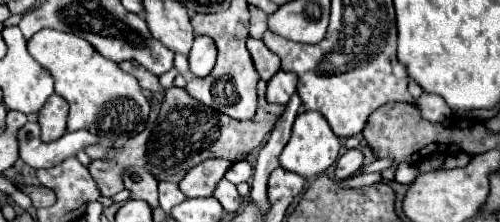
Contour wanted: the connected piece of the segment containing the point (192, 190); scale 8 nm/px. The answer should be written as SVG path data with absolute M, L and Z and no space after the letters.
M207 159L189 169L189 173L179 181L179 189L185 197L211 197L229 167L231 163L225 159Z

